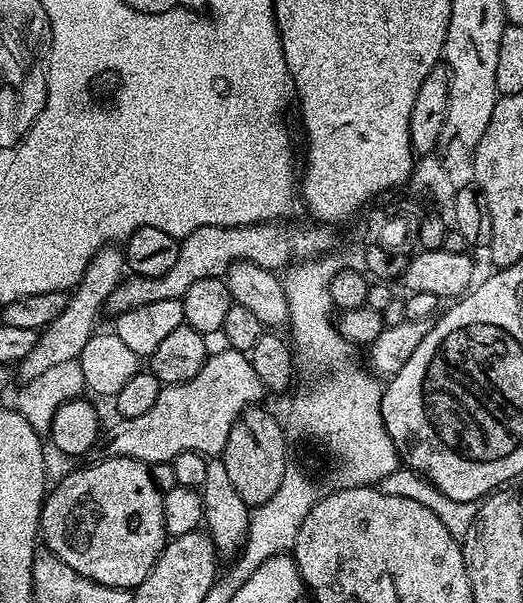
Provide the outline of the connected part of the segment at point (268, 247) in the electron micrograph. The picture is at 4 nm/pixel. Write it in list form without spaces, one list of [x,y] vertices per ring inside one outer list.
[[[281,221],[255,222],[253,226],[205,226],[196,228],[178,243],[176,264],[159,278],[130,276],[108,296],[106,310],[117,316],[128,308],[140,308],[140,304],[152,304],[156,300],[181,300],[196,284],[196,280],[222,278],[234,262],[251,262],[265,270],[285,271],[295,260],[317,260],[329,253],[334,242],[331,227],[326,224],[310,226],[281,226]]]

